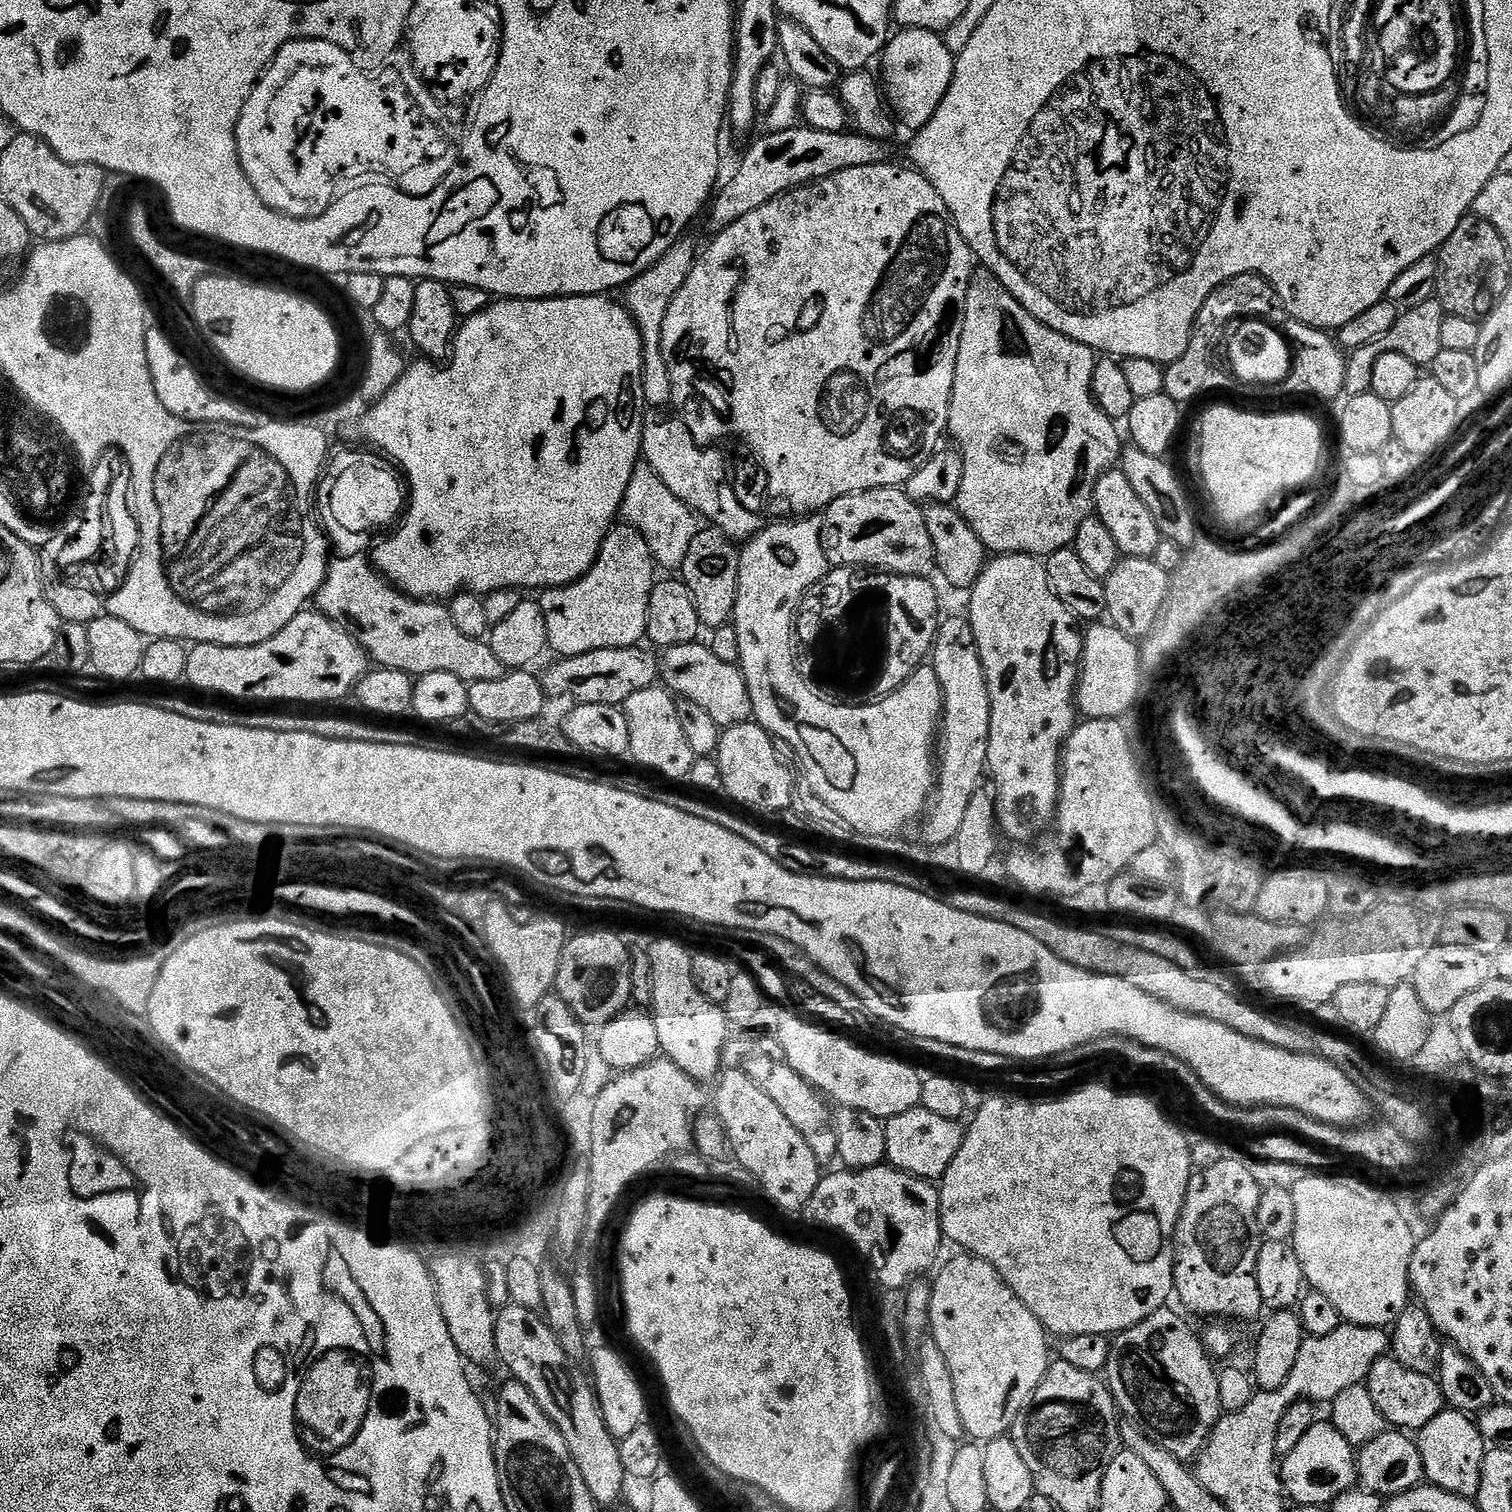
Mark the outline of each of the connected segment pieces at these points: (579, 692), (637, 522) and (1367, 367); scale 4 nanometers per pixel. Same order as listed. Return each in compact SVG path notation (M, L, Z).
M644 646L635 648L607 648L590 650L586 654L557 659L557 664L542 672L545 693L552 696L569 696L578 704L615 704L623 706L630 694L653 687L658 680L658 656Z
M641 462L636 465L630 486L626 486L622 516L630 527L646 538L646 546L650 546L652 559L659 567L661 564L664 568L683 569L690 542L694 542L698 531L698 517L682 498L678 498L678 494L666 487L666 482L654 474L649 464Z
M1433 298L1422 302L1422 306L1405 308L1400 313L1398 322L1390 329L1390 334L1362 346L1358 350L1348 352L1346 356L1346 382L1344 383L1343 395L1345 397L1366 394L1372 390L1372 375L1374 374L1374 362L1382 358L1382 354L1393 352L1403 354L1410 358L1418 366L1430 366L1434 358L1444 349L1442 346L1442 322L1446 313L1440 301Z

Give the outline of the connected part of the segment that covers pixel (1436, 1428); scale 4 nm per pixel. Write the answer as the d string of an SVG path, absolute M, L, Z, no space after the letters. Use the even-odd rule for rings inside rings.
M1439 1412L1424 1428L1419 1429L1418 1443L1427 1483L1455 1496L1475 1498L1480 1493L1480 1479L1486 1445L1480 1425L1467 1412Z

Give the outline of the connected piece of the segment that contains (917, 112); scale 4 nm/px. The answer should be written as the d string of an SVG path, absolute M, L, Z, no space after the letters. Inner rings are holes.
M921 28L901 29L889 39L880 58L884 93L895 119L917 132L937 112L953 80L955 53L946 46L943 37Z

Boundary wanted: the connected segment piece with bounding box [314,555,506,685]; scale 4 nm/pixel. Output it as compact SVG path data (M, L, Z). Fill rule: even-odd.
M367 555L364 556L344 556L341 560L333 559L328 565L328 573L322 582L319 590L316 591L314 597L315 607L326 618L330 618L336 624L345 624L348 631L352 633L357 644L364 647L364 651L368 654L368 659L373 665L389 668L390 670L398 670L405 672L406 675L413 678L419 678L426 674L434 674L435 672L449 672L454 674L454 678L463 680L465 684L473 684L481 680L482 682L494 682L494 678L502 678L506 671L504 664L498 662L498 658L494 658L492 647L484 640L475 640L474 638L466 638L466 634L462 634L462 630L458 630L458 626L454 626L454 618L450 618L450 610L443 603L436 600L417 600L400 591L394 585L389 584L379 572L376 571L371 559Z

